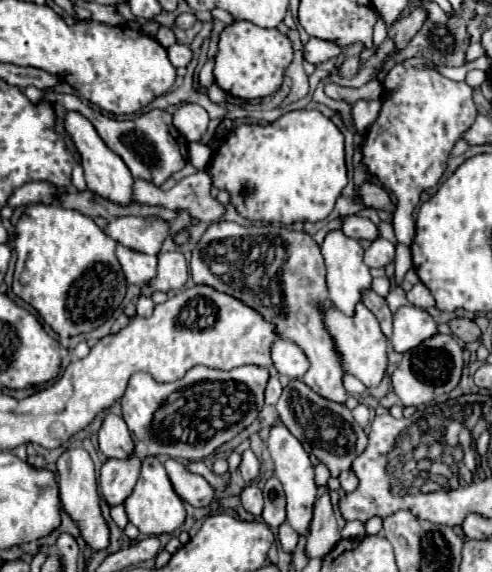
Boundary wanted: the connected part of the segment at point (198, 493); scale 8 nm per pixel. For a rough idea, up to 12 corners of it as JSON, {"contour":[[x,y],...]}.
{"contour":[[167,458],[175,492],[195,508],[211,504],[215,490],[203,476]]}

